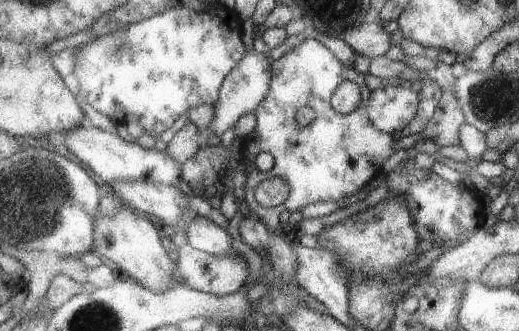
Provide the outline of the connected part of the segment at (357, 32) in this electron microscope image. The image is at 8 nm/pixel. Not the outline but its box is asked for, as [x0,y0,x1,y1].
[343,21,393,58]

